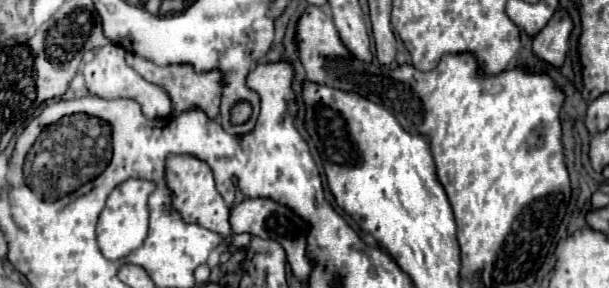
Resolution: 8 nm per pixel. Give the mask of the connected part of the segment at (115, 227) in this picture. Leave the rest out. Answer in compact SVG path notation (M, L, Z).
M144 180L144 192L140 192L140 188L138 188L134 198L128 196L128 188L122 184L108 200L106 208L100 214L98 226L96 226L98 246L108 260L118 260L118 258L128 256L132 250L136 250L144 242L146 232L148 232L148 206L146 206L148 196L150 196L150 180Z

